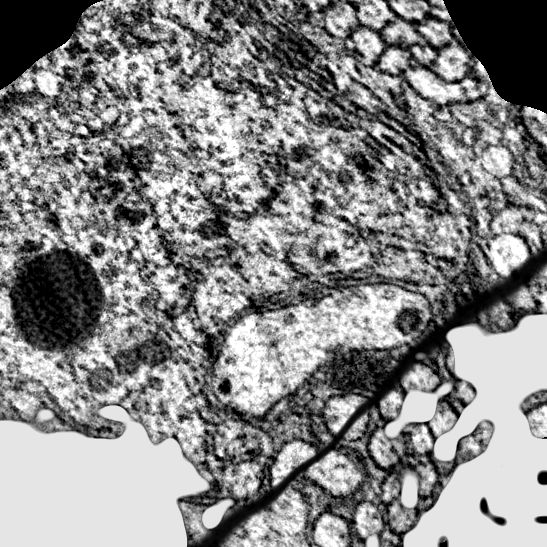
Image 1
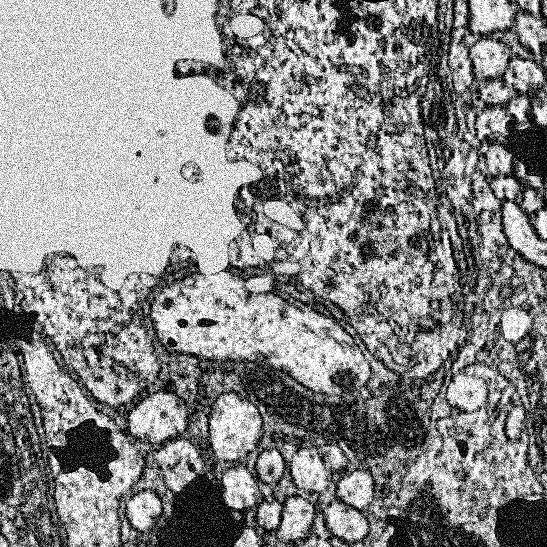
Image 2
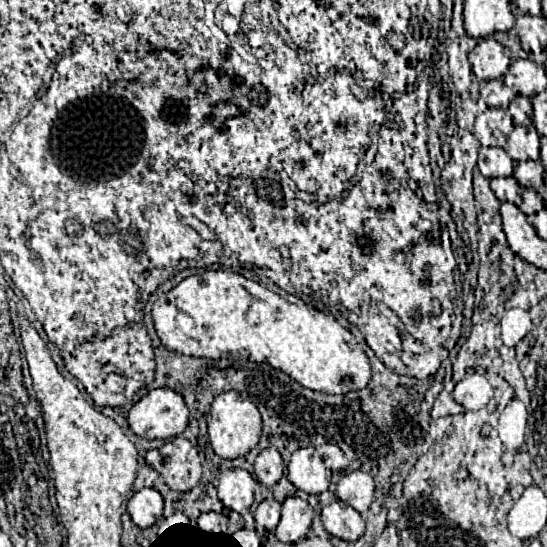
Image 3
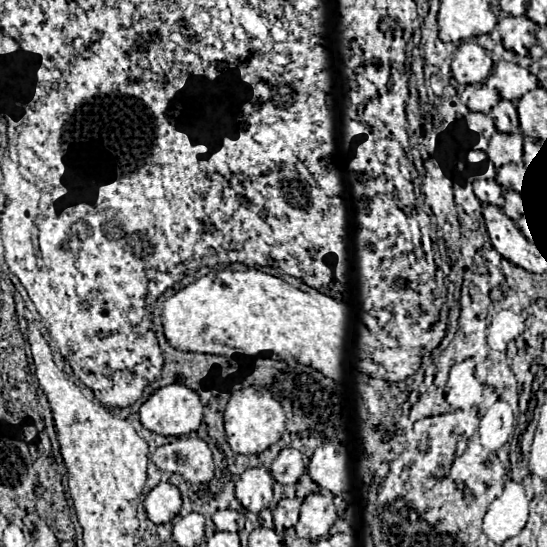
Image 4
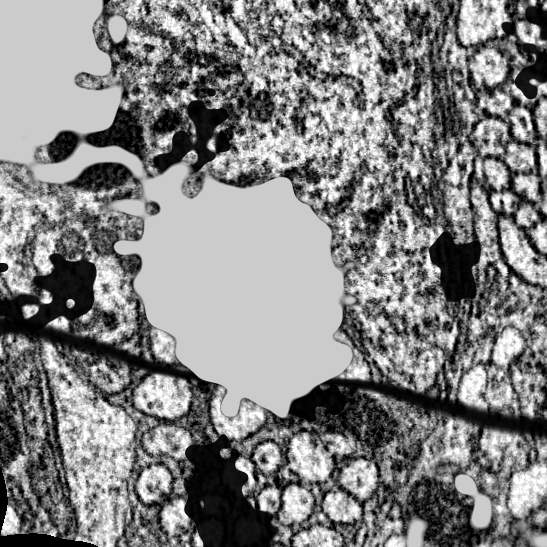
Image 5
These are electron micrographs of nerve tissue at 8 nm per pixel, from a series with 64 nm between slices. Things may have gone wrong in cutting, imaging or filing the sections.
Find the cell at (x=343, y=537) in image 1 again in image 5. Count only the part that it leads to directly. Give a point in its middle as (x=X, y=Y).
(x=155, y=484)

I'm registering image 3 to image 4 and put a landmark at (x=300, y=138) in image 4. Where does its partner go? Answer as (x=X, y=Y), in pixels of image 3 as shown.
(x=278, y=140)

